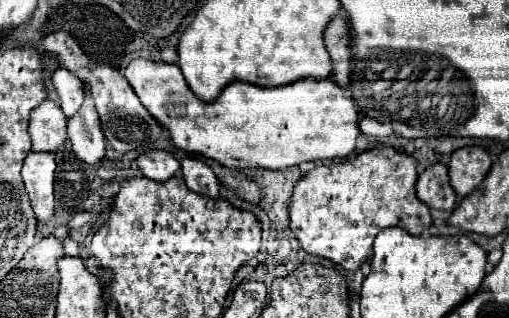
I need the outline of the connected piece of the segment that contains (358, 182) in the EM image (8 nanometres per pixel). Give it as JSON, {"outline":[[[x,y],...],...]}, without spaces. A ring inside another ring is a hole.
{"outline":[[[375,143],[373,149],[353,159],[333,159],[333,163],[315,167],[299,179],[289,203],[291,229],[307,253],[355,271],[373,255],[373,239],[383,227],[403,227],[411,235],[421,235],[431,225],[429,207],[443,211],[455,209],[457,195],[447,171],[447,165],[435,163],[417,179],[417,161],[413,157]],[[415,181],[421,201],[415,195]]]}

